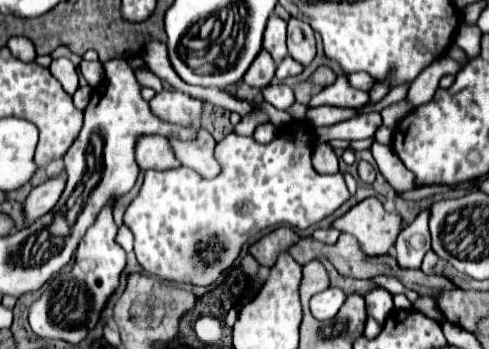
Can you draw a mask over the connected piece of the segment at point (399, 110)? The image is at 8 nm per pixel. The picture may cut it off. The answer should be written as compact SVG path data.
M401 101L401 103L397 103L397 105L391 105L391 107L387 107L387 109L383 109L381 111L381 117L383 117L383 125L385 127L395 127L407 113L409 113L411 109L409 109L409 105L407 105L407 101Z

